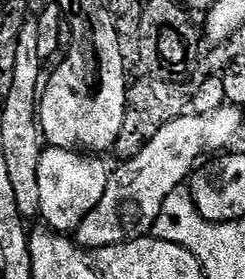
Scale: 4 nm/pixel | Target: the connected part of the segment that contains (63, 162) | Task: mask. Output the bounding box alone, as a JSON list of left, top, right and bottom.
[38,148,110,232]

